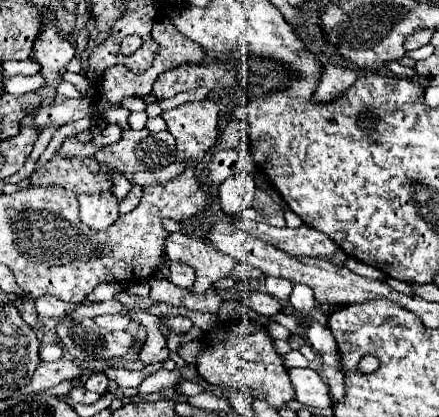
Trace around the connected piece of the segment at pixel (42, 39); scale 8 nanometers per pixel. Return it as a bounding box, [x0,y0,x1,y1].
[34,19,74,99]

